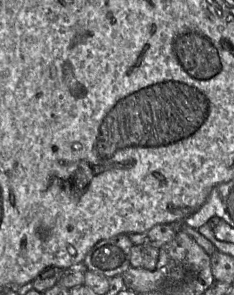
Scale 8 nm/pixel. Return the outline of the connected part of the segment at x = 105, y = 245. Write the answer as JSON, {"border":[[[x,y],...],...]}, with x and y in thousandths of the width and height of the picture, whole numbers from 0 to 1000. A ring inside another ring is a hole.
{"border":[[[547,793],[432,814],[376,851],[350,898],[457,942],[517,936],[560,905],[556,847],[564,834],[568,824]]]}

